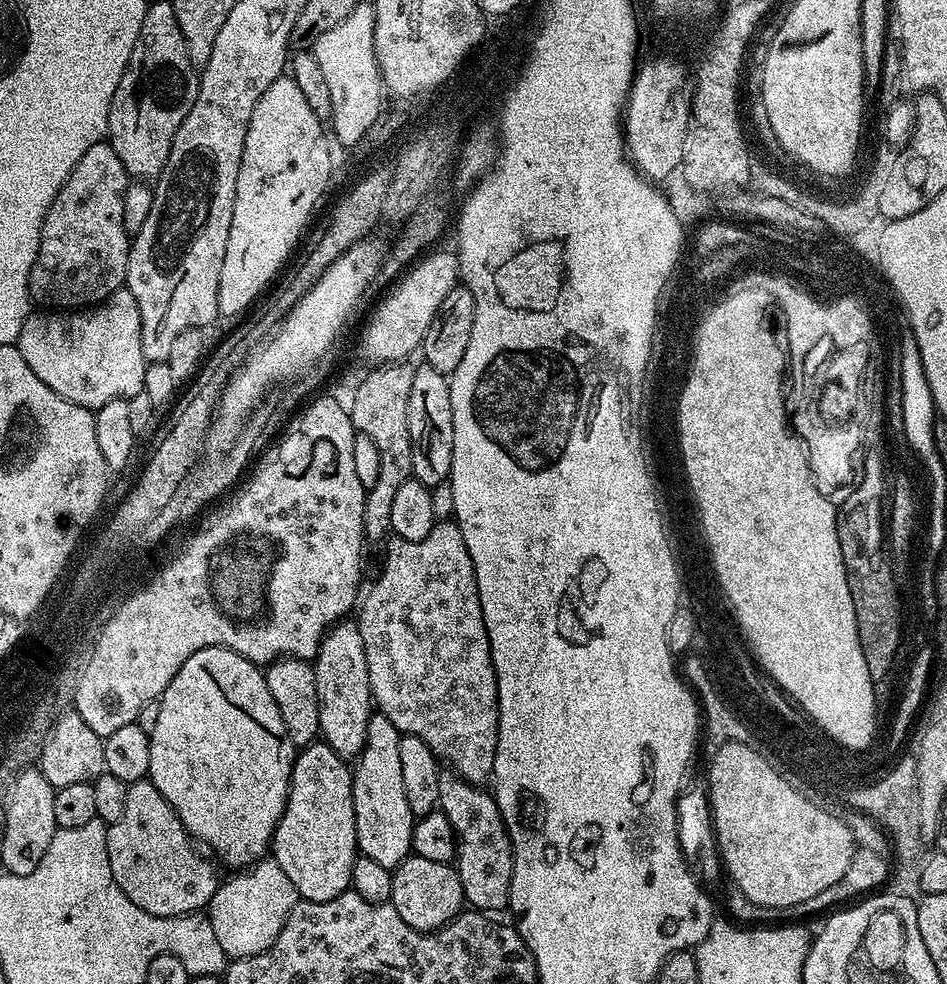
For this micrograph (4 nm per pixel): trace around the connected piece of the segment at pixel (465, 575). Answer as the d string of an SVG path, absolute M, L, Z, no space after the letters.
M437 522L418 542L398 540L387 541L388 549L384 552L384 565L380 568L380 577L376 585L367 592L359 605L358 623L362 634L362 646L366 646L366 666L370 674L372 698L379 715L390 718L401 734L422 738L426 746L435 754L436 759L443 762L453 772L457 772L463 780L471 784L487 785L492 779L494 770L494 754L498 750L498 686L494 674L494 662L490 650L490 638L486 634L486 622L482 618L482 602L478 598L478 582L474 578L474 562L470 562L470 550L466 550L466 542L462 542L462 530L455 522Z

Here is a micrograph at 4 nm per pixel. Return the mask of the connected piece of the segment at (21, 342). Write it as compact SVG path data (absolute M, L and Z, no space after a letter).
M127 286L114 290L99 304L87 310L72 310L65 314L60 310L36 310L27 316L22 326L22 334L15 345L20 349L26 366L62 398L83 408L101 408L111 400L127 400L144 391L145 358L142 354L142 318L134 294Z

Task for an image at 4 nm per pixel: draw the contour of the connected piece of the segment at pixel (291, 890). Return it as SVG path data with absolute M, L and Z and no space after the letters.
M271 858L259 860L231 876L234 877L230 880L225 879L217 888L214 898L208 904L206 915L212 924L219 945L230 960L257 956L258 953L264 953L277 940L290 910L300 897L286 872L278 866L276 860Z

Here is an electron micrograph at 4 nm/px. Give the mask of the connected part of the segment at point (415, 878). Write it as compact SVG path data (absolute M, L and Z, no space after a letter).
M415 854L407 856L392 872L390 902L394 906L394 910L398 910L402 922L406 922L406 926L410 926L419 932L436 932L439 928L445 928L455 916L460 915L466 904L460 876L456 873L452 864L430 862L430 858L422 858Z

